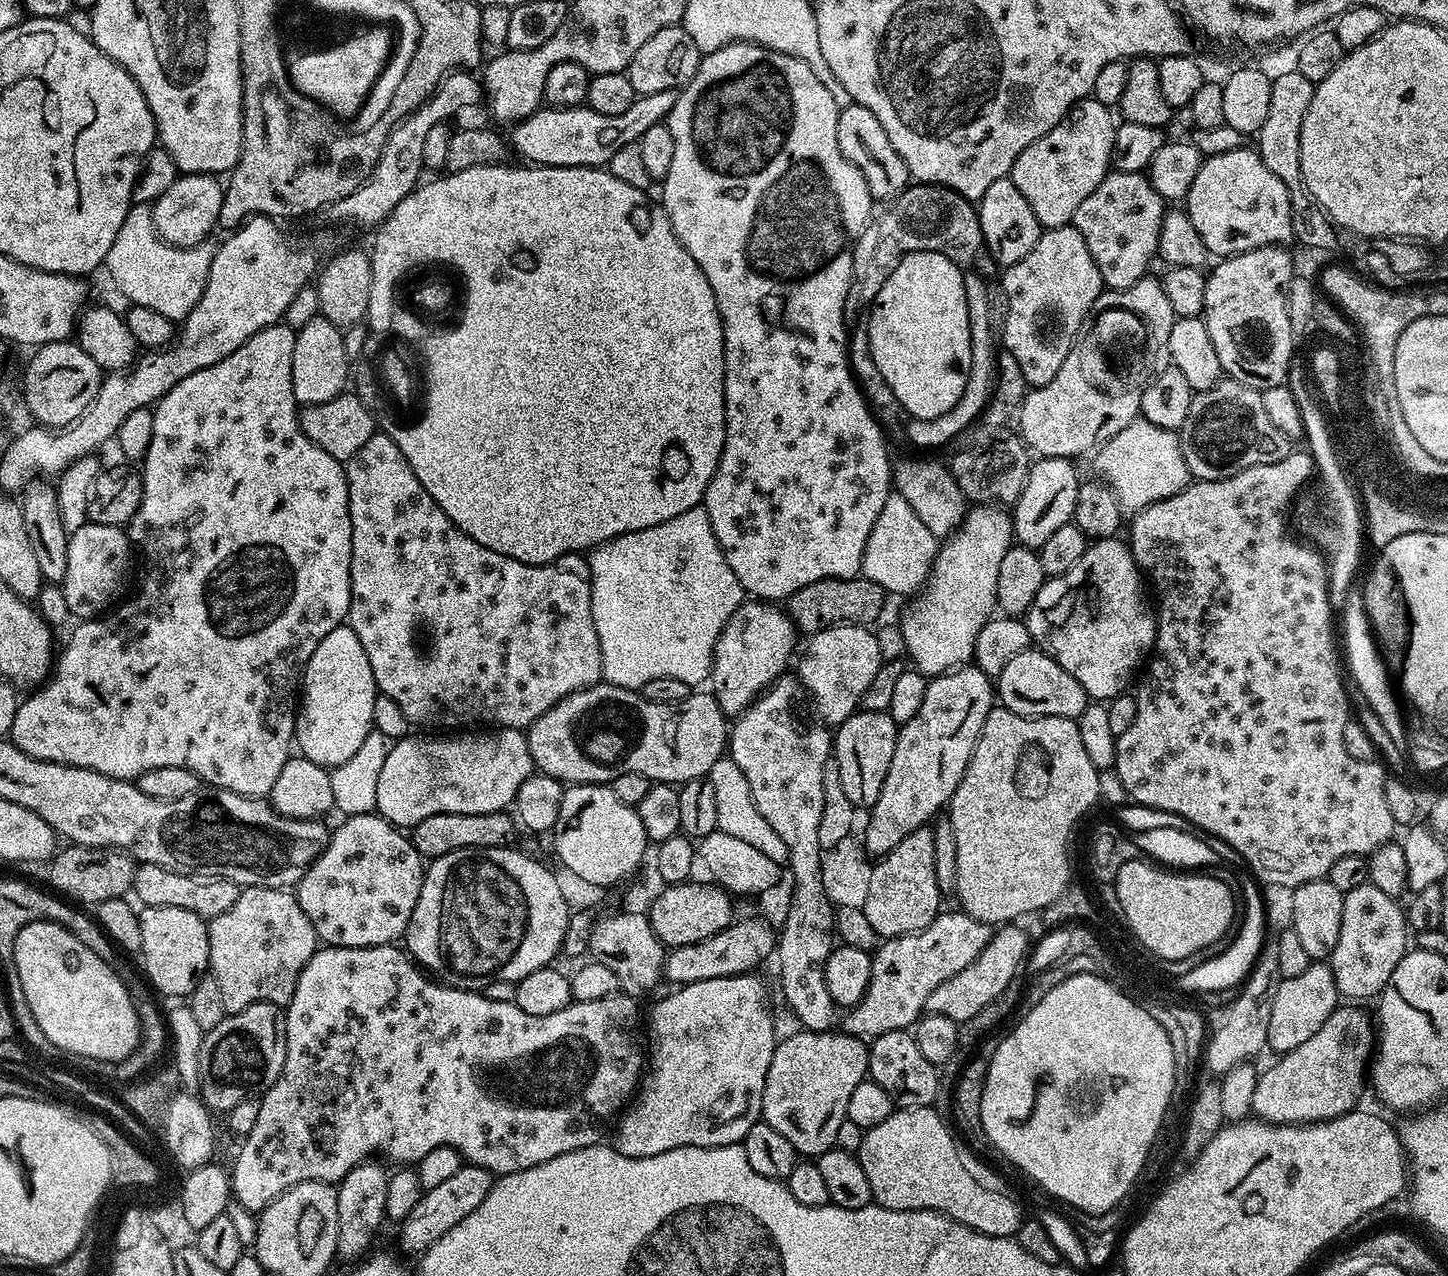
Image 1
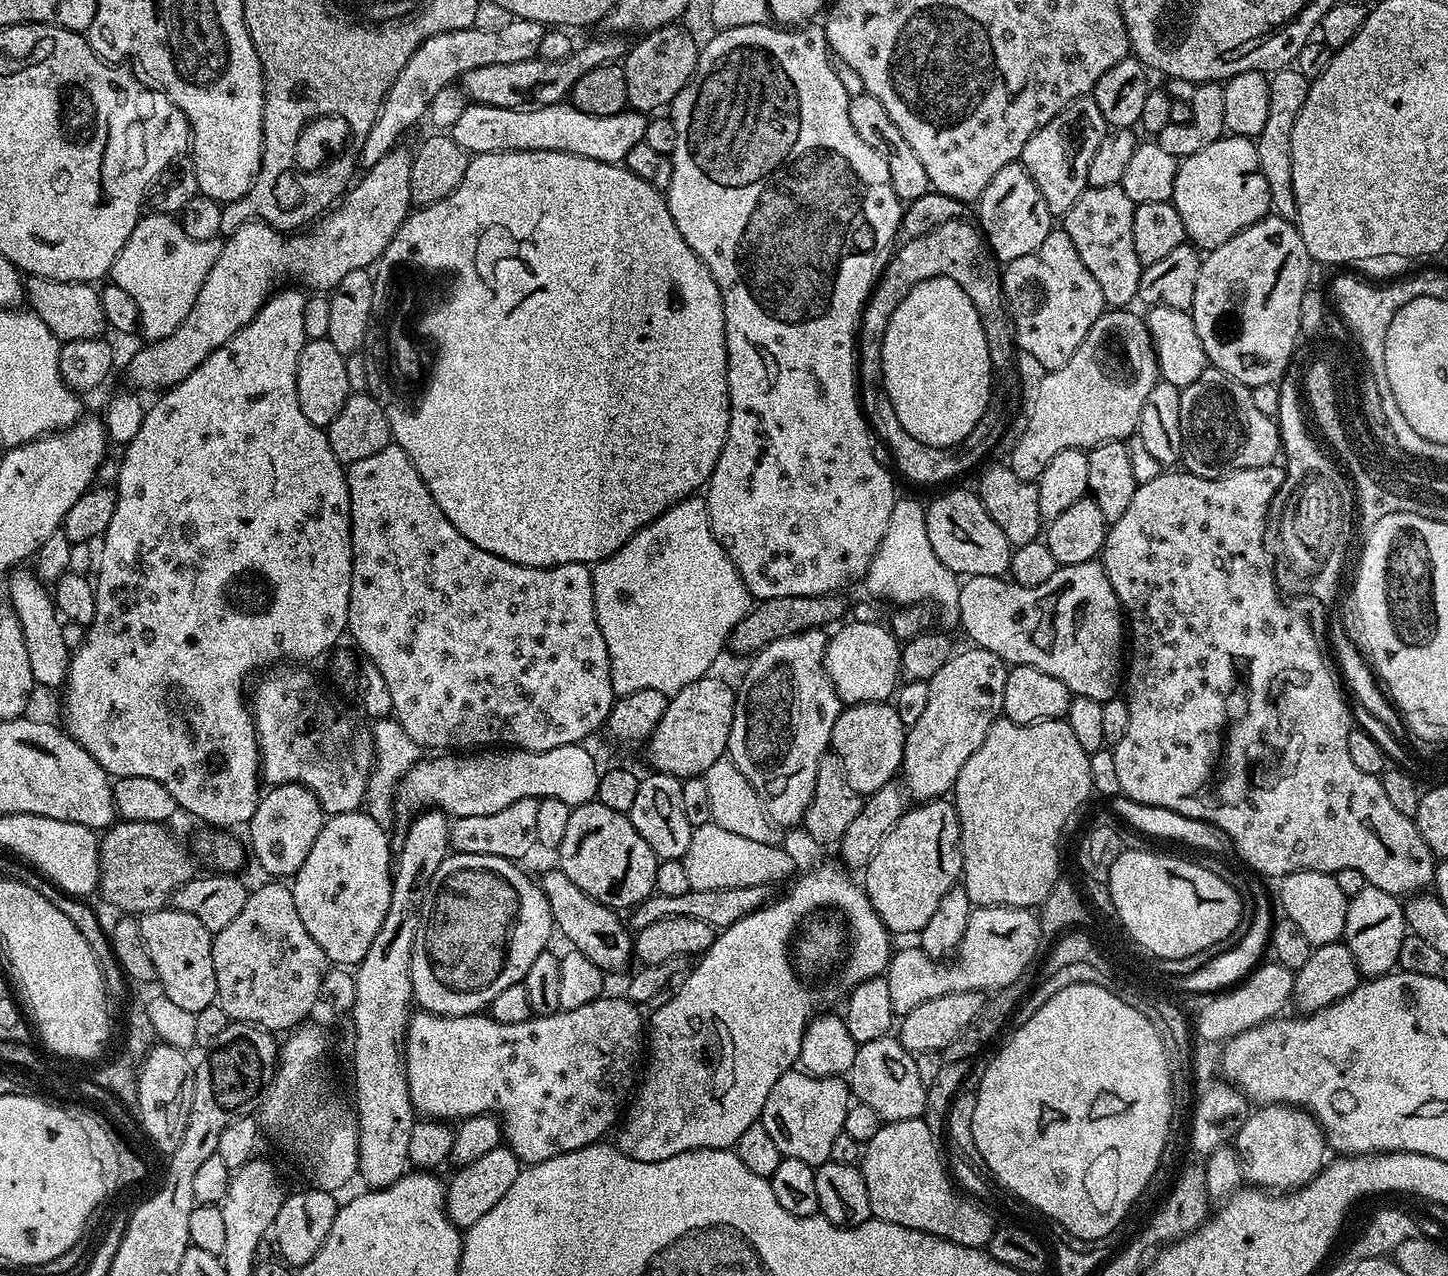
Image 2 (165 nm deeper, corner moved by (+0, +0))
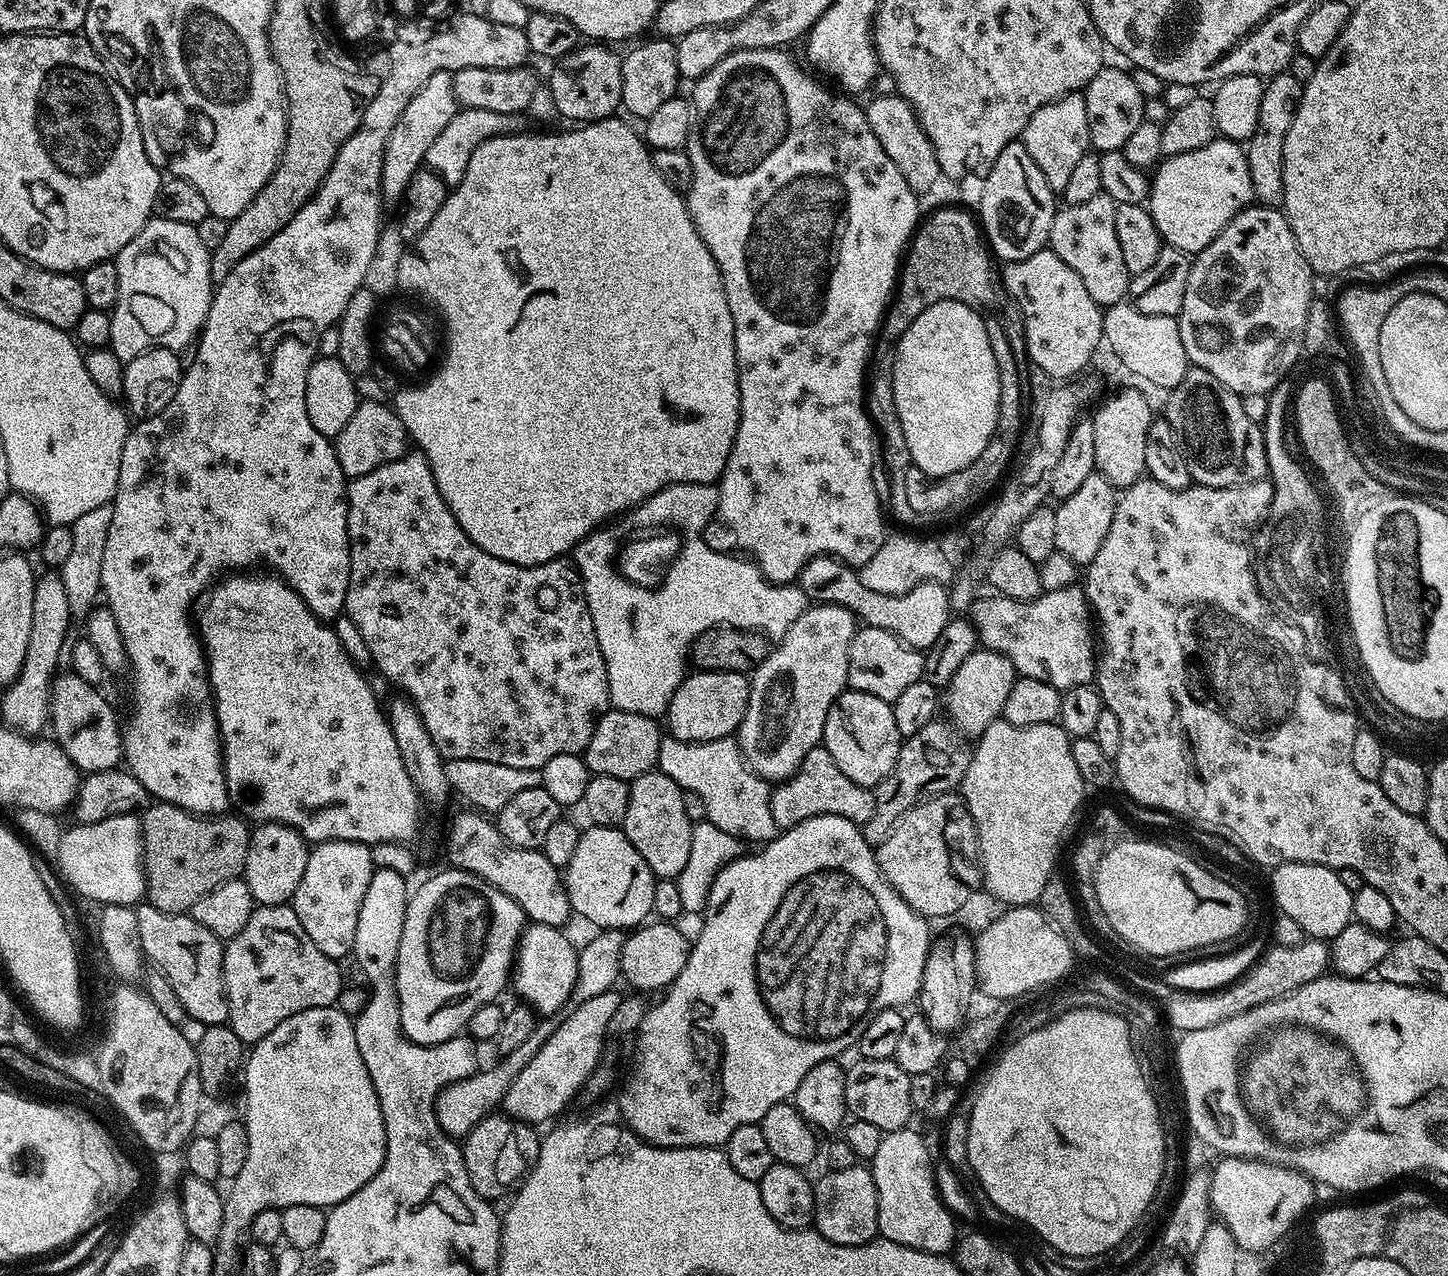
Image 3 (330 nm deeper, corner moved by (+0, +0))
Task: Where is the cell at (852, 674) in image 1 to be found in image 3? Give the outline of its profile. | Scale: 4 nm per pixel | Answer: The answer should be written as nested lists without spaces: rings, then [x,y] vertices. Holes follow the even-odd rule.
[[[857,627],[848,655],[848,688],[851,691],[874,694],[874,698],[891,702],[906,690],[906,686],[918,682],[923,675],[924,652],[921,649],[907,646],[886,629]]]

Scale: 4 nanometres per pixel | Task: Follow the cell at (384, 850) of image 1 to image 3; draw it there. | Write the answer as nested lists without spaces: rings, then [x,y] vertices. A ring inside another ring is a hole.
[[[326,840],[317,843],[309,851],[306,870],[302,874],[302,882],[298,882],[298,890],[292,896],[290,906],[293,910],[300,908],[298,922],[304,920],[302,926],[306,934],[312,939],[314,936],[344,936],[344,916],[358,918],[358,911],[362,910],[360,896],[366,898],[366,886],[370,886],[370,878],[374,871],[371,860],[372,849],[367,844],[360,844],[357,840]]]

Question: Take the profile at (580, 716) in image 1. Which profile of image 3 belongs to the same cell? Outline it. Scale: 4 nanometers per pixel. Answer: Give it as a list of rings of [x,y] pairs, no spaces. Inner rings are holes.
[[[696,670],[685,675],[684,681],[672,695],[672,701],[668,703],[666,721],[672,731],[669,732],[671,739],[697,744],[731,737],[739,729],[746,714],[749,683],[749,677],[743,672]]]

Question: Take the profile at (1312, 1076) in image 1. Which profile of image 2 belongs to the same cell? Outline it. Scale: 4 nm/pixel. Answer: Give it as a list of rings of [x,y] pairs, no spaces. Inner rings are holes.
[[[1265,1105],[1244,1121],[1234,1141],[1245,1181],[1266,1190],[1288,1192],[1308,1184],[1326,1163],[1324,1131],[1313,1116],[1291,1105]]]

